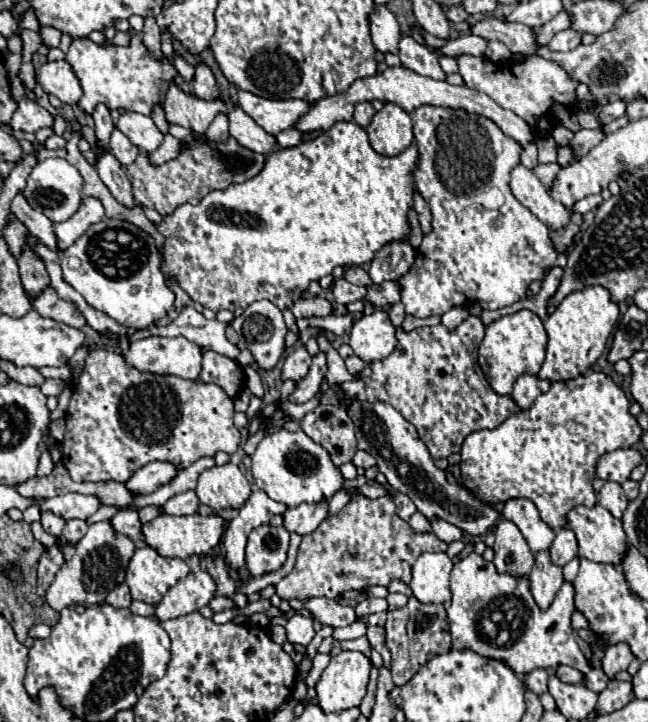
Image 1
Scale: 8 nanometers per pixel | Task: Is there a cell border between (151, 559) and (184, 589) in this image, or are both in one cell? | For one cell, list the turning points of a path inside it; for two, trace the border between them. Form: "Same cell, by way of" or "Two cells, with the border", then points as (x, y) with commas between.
Two cells, with the border (155, 606), (162, 600), (168, 589), (174, 587), (191, 570)

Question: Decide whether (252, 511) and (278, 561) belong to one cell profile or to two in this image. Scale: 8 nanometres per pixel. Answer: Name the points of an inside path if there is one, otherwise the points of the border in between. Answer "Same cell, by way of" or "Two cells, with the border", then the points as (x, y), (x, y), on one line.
Two cells, with the border (245, 564), (245, 550), (250, 533), (260, 525), (269, 524)

